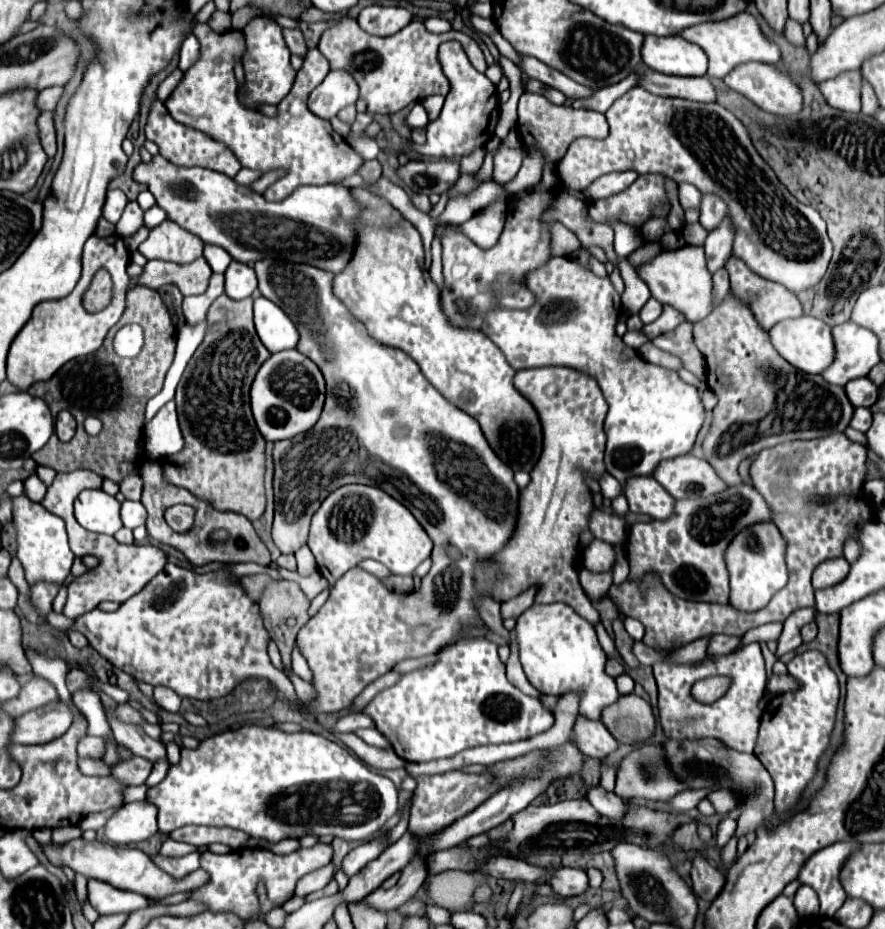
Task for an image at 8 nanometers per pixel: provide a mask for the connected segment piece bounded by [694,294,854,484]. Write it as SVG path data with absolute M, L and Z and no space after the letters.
M732 294L708 318L694 324L694 342L706 358L708 386L718 396L702 452L724 482L740 484L738 464L762 448L786 440L820 438L848 428L854 406L844 388L790 366L774 350L768 332L758 326L752 312Z

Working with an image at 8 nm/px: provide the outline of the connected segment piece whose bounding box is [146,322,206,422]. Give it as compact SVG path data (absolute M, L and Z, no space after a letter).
M206 322L198 324L198 326L188 326L188 324L182 324L178 328L178 346L176 346L176 356L174 356L174 362L166 374L166 382L164 382L164 390L150 398L148 404L146 404L146 422L152 420L152 416L168 402L174 398L174 390L180 382L180 376L188 364L188 358L192 358L194 350L200 346L202 338L204 338L204 332L206 332Z

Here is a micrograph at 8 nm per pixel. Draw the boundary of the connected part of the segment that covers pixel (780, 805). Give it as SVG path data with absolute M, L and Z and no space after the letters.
M804 652L792 658L792 662L788 662L788 672L792 672L792 676L796 680L800 680L802 688L798 692L790 692L784 694L776 706L766 706L764 714L762 714L762 722L760 722L760 734L758 734L758 742L754 748L756 758L760 758L760 762L764 764L764 768L772 774L774 786L776 786L776 810L778 812L788 812L792 808L792 804L798 802L800 792L804 790L804 786L812 780L814 772L816 772L816 762L822 756L822 752L826 750L828 742L830 742L830 732L834 728L834 720L836 720L836 706L838 706L838 698L840 698L840 686L838 686L838 678L832 672L832 668L828 666L826 658L820 652Z

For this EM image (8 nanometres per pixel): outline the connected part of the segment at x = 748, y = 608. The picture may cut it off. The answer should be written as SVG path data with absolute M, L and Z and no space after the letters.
M756 522L732 538L726 550L726 566L730 572L730 606L744 612L756 612L764 608L770 598L786 586L788 570L784 564L784 540L772 522Z

